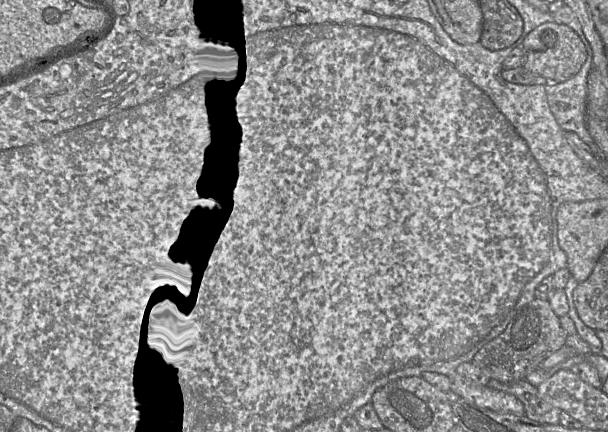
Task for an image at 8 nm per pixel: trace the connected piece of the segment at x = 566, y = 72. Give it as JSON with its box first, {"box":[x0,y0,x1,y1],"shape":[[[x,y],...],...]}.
{"box":[522,22,586,83],"shape":[[[545,22],[532,30],[522,42],[524,67],[544,77],[548,83],[561,83],[576,75],[586,61],[586,48],[578,34],[564,24]]]}

